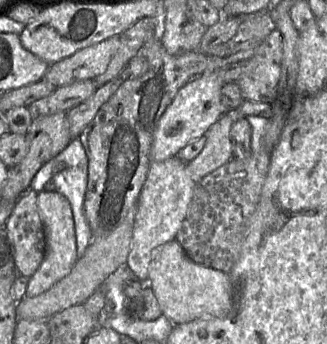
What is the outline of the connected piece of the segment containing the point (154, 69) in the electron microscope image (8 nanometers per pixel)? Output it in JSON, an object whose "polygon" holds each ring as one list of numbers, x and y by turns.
{"polygon":[[156,17,153,39,144,44,140,53,147,59,148,69,137,78,123,82,84,128,79,139,88,158,88,183,84,213,93,240,108,235,136,208,152,159,151,147,157,124,177,92,205,71,218,71,225,66,249,59,260,45,255,41,229,41,224,56,210,59,196,50,178,55,169,54,162,45,164,17]]}

